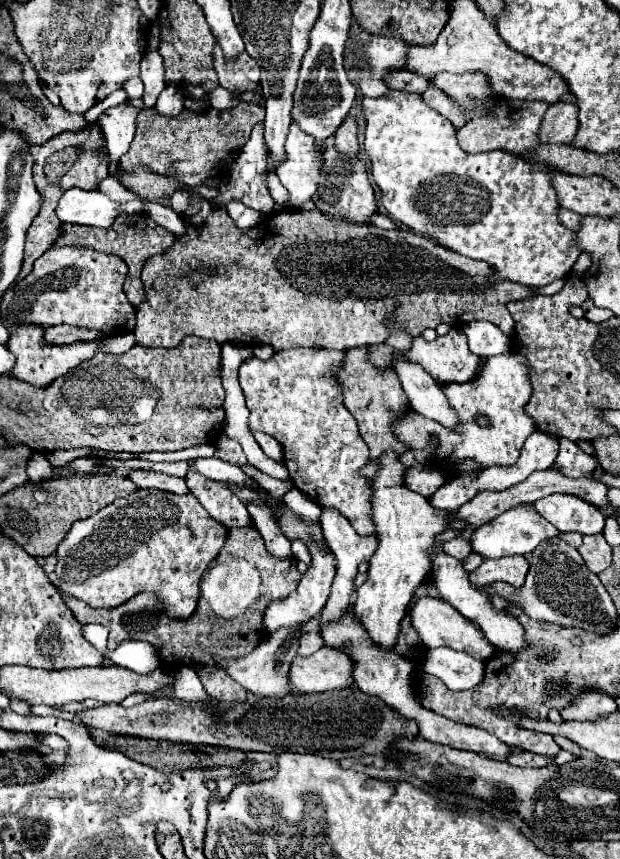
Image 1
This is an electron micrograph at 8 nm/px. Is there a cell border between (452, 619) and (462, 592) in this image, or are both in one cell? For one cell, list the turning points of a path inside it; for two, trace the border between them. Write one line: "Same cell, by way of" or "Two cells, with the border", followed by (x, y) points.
Two cells, with the border (441, 598), (449, 602), (462, 616), (469, 618), (474, 624), (477, 624), (486, 635), (486, 638), (497, 648), (497, 651)

